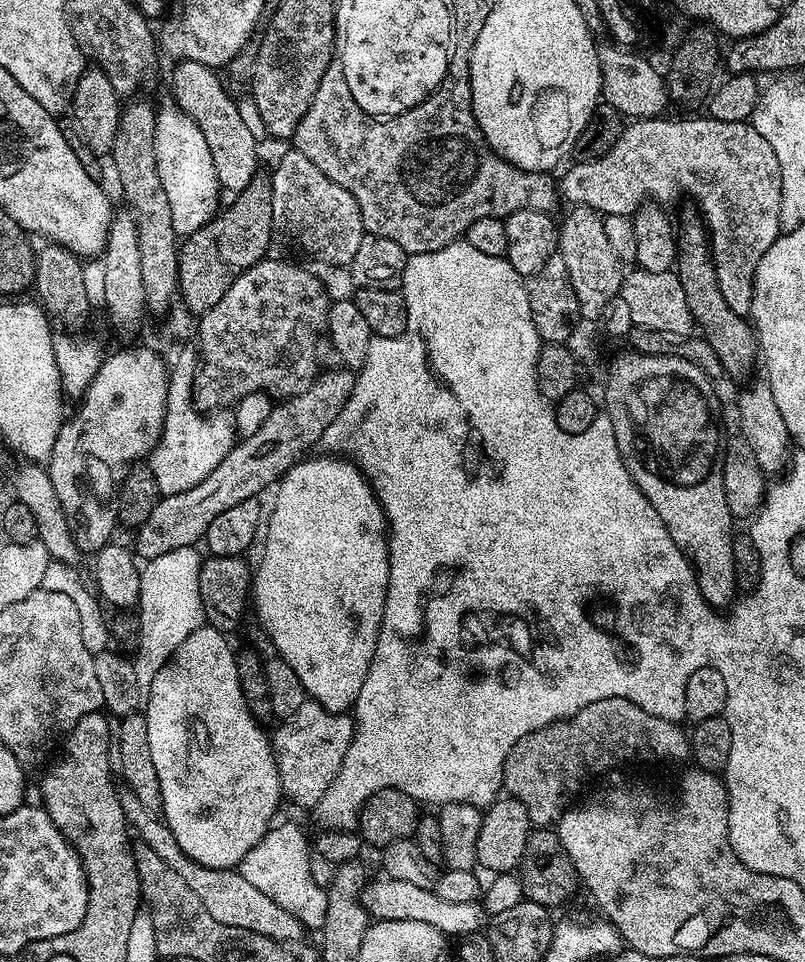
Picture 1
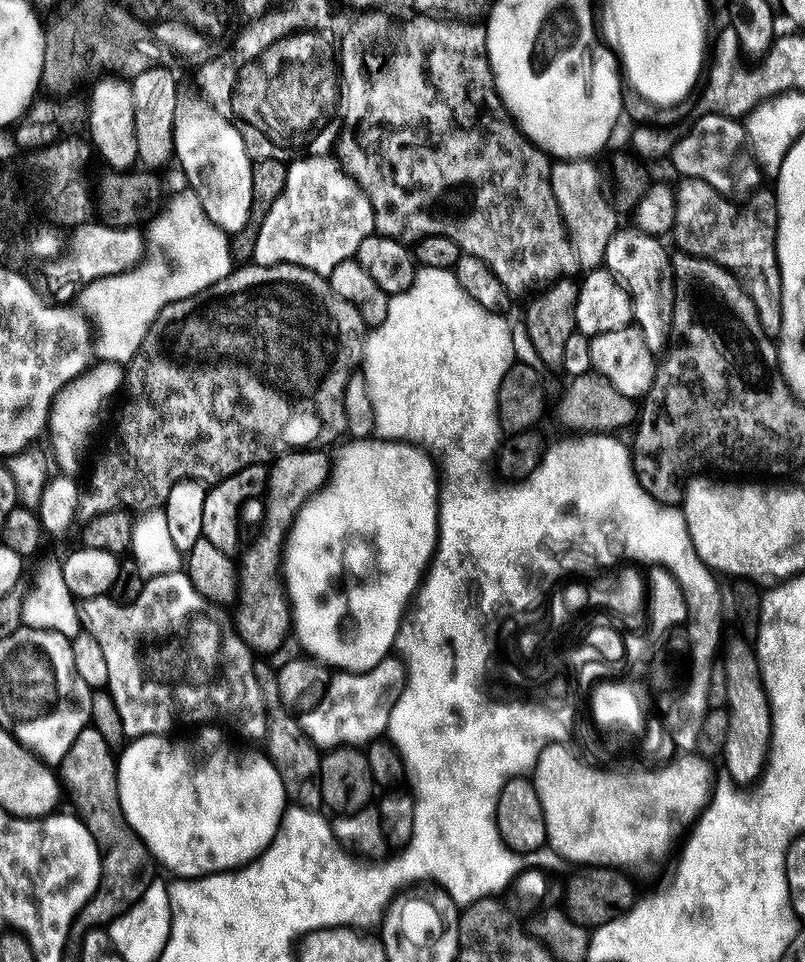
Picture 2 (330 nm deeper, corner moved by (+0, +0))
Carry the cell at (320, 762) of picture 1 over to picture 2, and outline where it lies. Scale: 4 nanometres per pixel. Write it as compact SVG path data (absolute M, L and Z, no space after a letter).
M392 654L382 662L378 662L378 666L374 666L365 672L337 671L329 679L323 698L312 708L299 713L300 728L320 750L346 748L349 746L367 746L373 740L381 739L387 733L388 723L390 722L390 710L394 710L394 706L402 694L404 678L404 662Z

